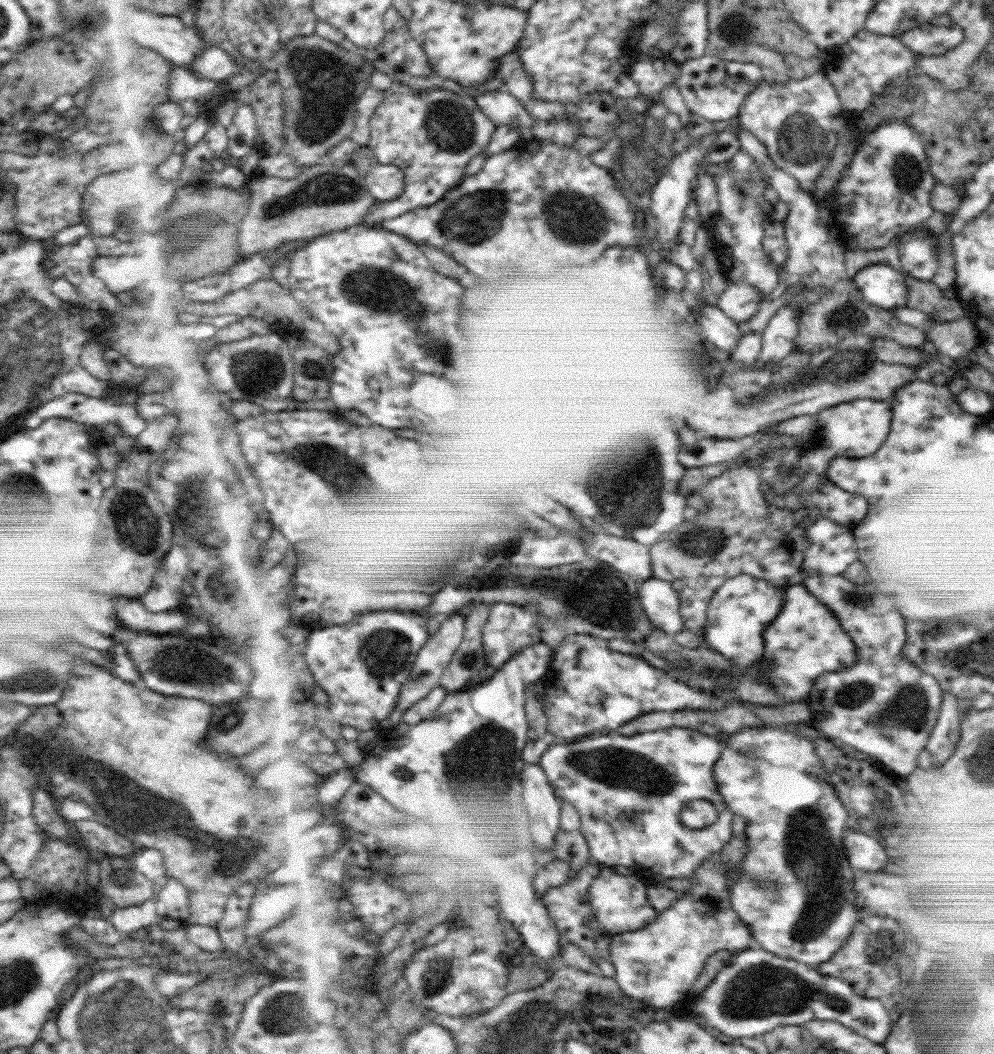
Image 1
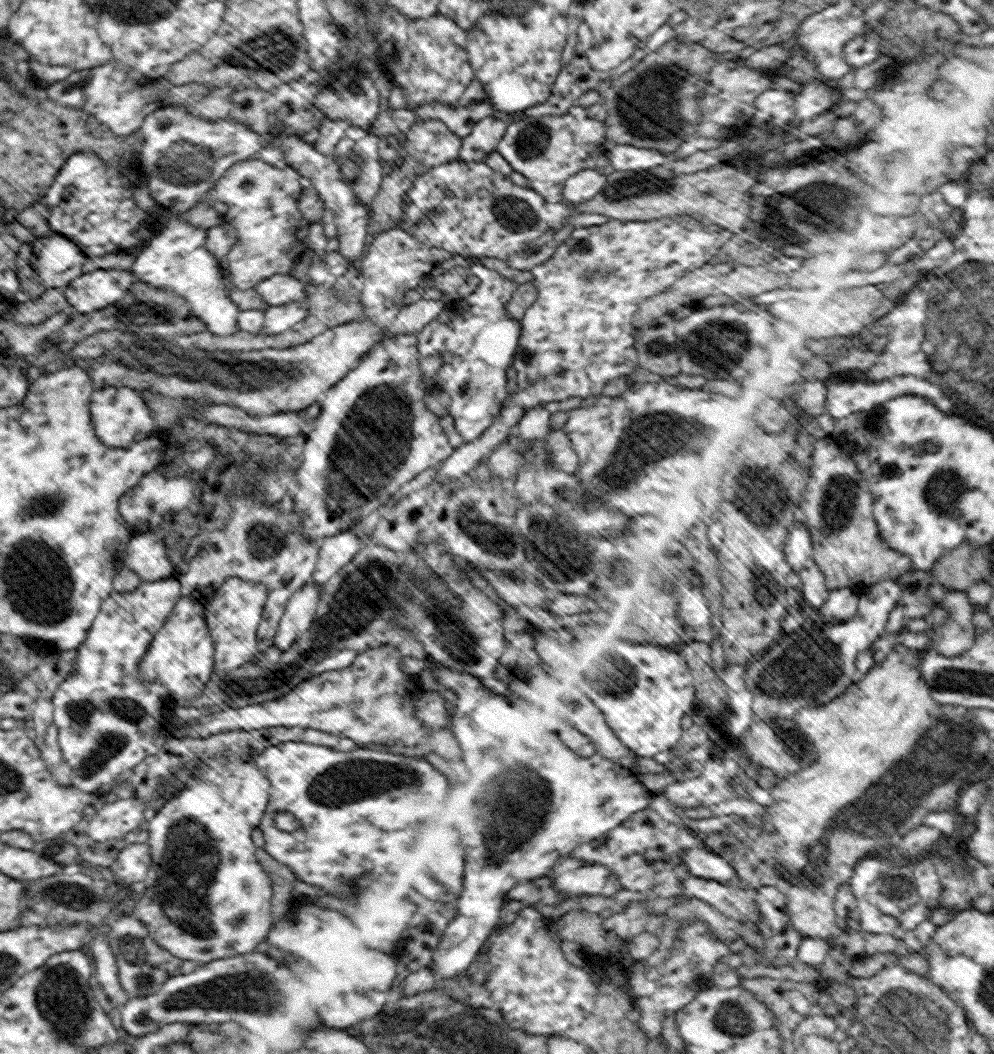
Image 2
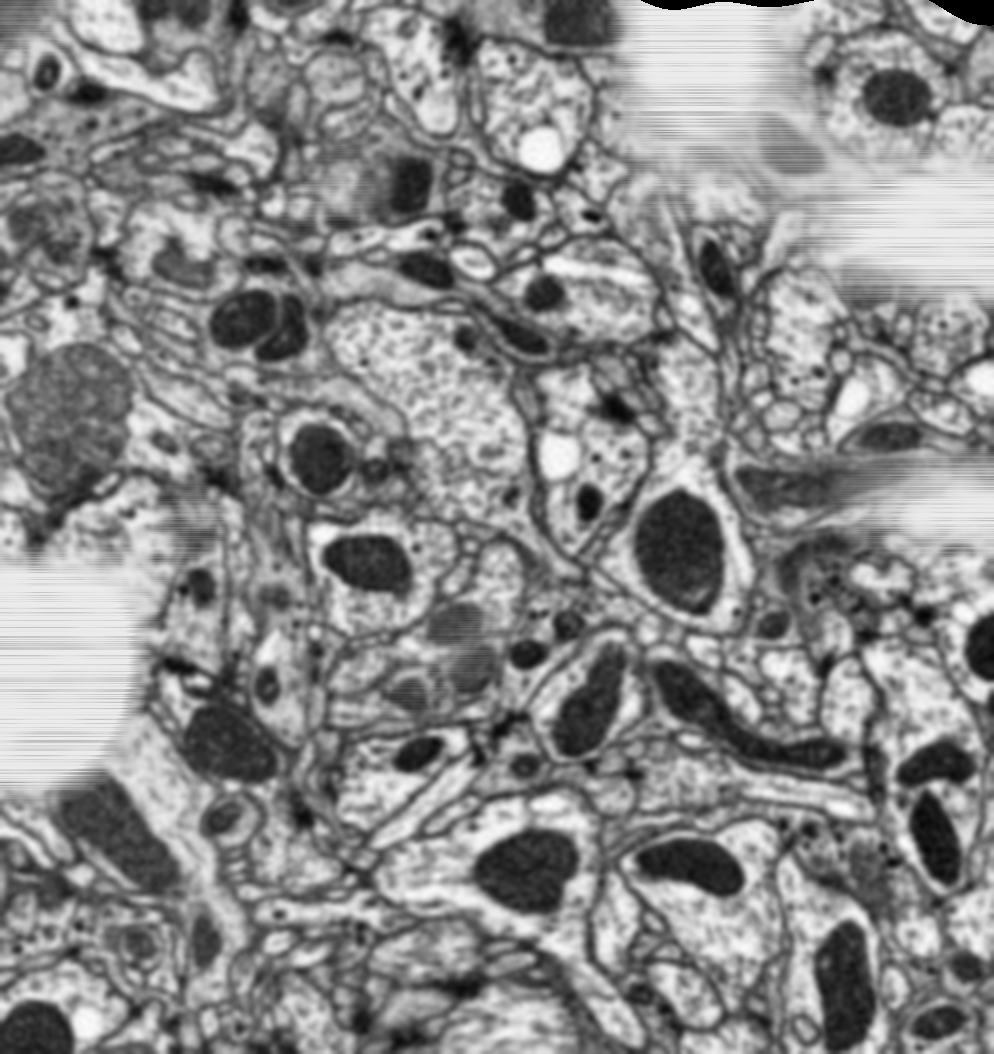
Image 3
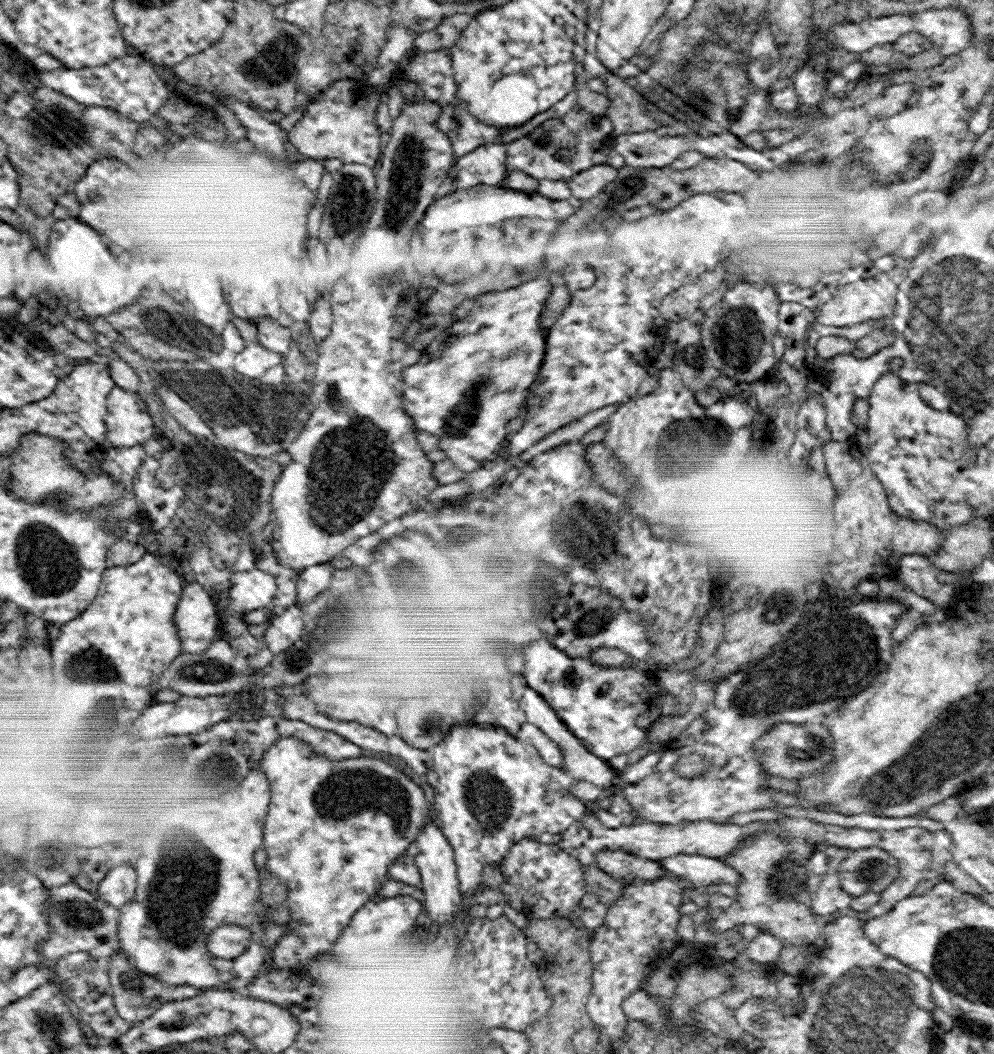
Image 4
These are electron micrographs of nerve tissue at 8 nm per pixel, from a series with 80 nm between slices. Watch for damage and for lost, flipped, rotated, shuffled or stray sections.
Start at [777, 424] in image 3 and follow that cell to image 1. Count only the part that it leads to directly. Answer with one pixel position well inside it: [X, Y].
[740, 301]

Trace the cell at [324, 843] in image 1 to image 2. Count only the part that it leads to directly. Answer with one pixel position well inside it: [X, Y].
[701, 865]

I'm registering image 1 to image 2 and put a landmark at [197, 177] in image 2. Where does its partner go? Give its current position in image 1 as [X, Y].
[794, 158]

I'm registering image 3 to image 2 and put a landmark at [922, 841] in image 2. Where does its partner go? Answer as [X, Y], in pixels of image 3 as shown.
[117, 896]

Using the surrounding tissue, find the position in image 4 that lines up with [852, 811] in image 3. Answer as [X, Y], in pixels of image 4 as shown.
[180, 720]

